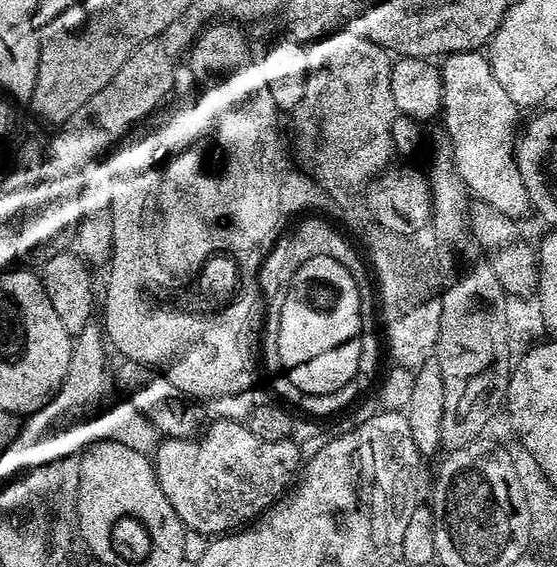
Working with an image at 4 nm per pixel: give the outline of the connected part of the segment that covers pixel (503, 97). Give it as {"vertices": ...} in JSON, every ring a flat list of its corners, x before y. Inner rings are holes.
{"vertices":[[481,50,453,51,441,60,442,73,442,109,440,119,443,119,444,129,452,141,452,153,460,177,464,177,467,192,475,200,492,205,492,209,500,209,509,219,521,220,525,211,531,210,528,189,524,189,524,181,518,176,518,156,516,140,520,135,518,115,520,109,508,97,508,92,496,81,496,73,492,73,489,58]]}

